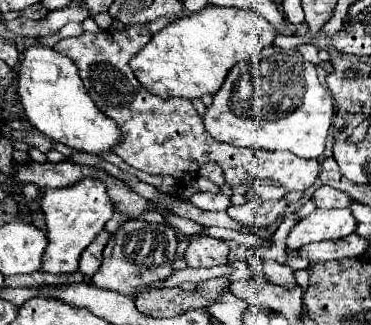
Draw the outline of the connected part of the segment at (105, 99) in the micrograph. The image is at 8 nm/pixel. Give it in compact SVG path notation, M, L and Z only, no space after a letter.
M126 25L124 29L108 29L98 33L84 31L78 37L60 39L54 45L54 51L70 57L76 63L78 75L96 105L122 127L124 139L122 145L116 147L116 155L120 155L134 169L142 169L152 175L172 175L180 185L188 185L196 177L200 165L208 161L216 161L224 169L226 183L232 187L250 183L252 177L274 179L288 191L306 191L314 185L320 173L318 161L302 159L288 151L252 151L248 147L238 149L220 143L204 129L202 117L188 99L164 101L156 95L150 95L138 83L128 65L128 61L134 57L134 49L142 49L150 39L152 33L148 25Z

